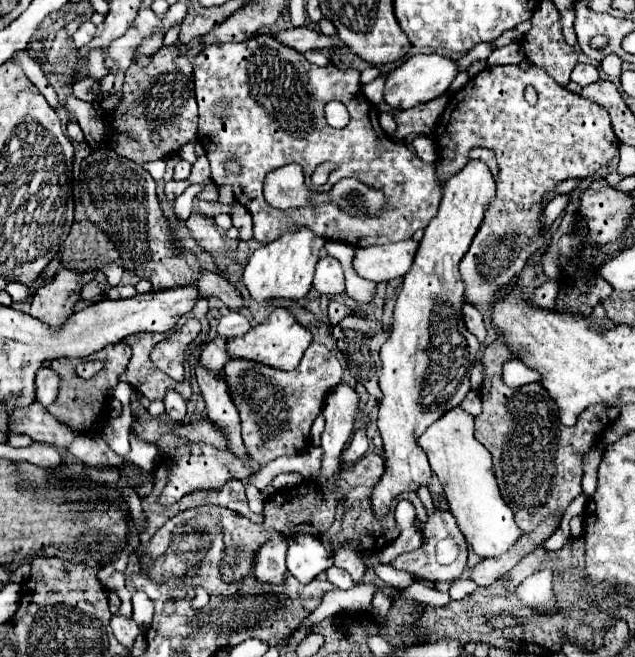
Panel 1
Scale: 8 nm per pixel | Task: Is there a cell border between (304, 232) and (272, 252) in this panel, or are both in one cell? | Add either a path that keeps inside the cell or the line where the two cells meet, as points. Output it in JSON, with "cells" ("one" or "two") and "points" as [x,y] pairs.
{"cells":"one","points":[[293,237]]}

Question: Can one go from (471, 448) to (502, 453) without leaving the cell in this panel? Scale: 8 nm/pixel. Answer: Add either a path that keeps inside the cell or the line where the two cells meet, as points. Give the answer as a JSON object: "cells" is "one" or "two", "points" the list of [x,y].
{"cells":"two","points":[[474,417],[475,439],[482,443],[487,448],[487,451],[491,453],[492,470],[495,474],[501,497],[512,508],[515,521],[522,531]]}

